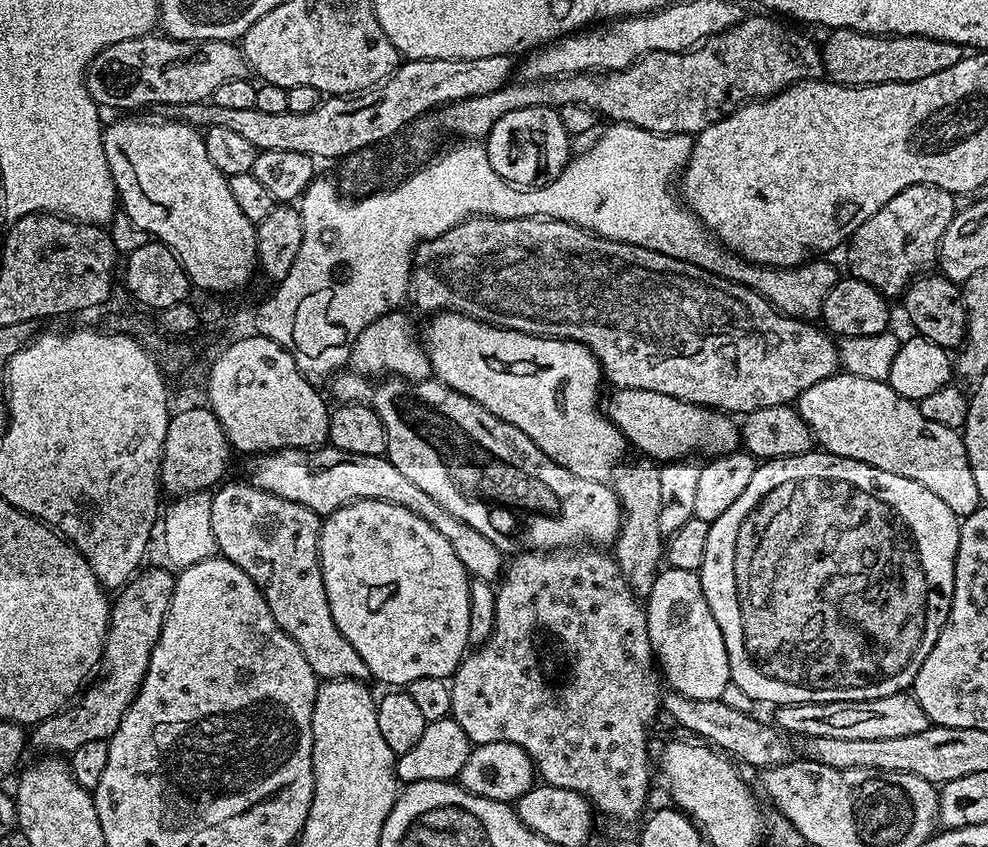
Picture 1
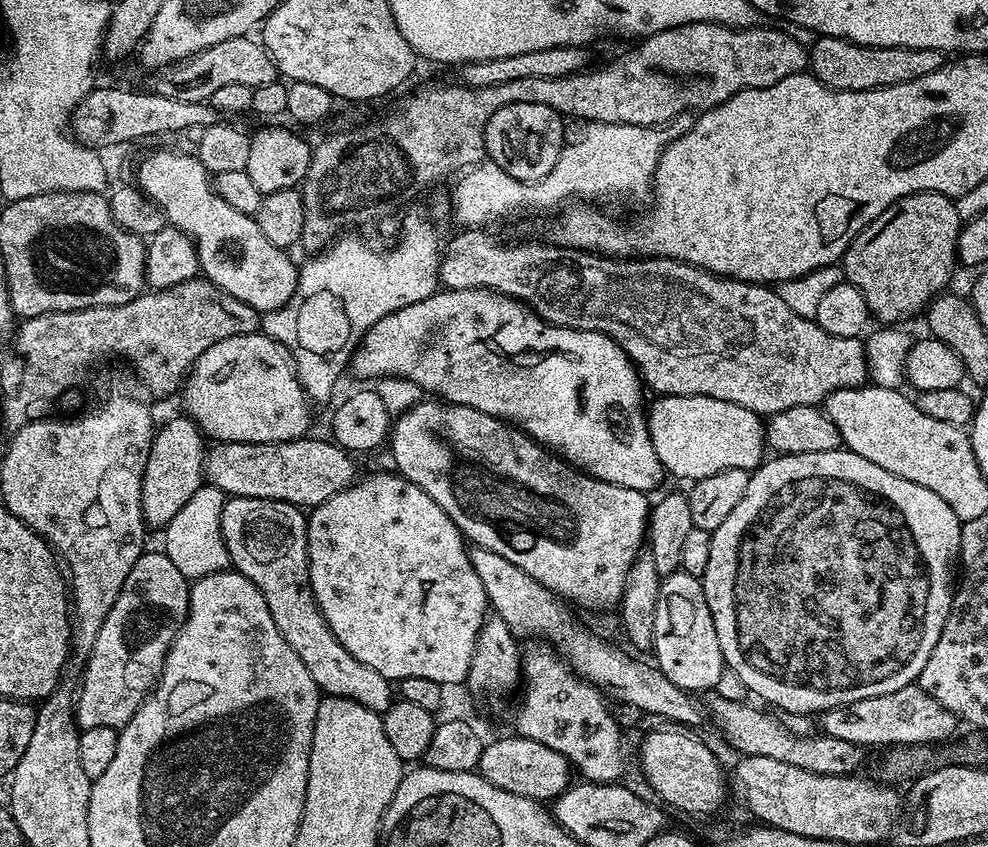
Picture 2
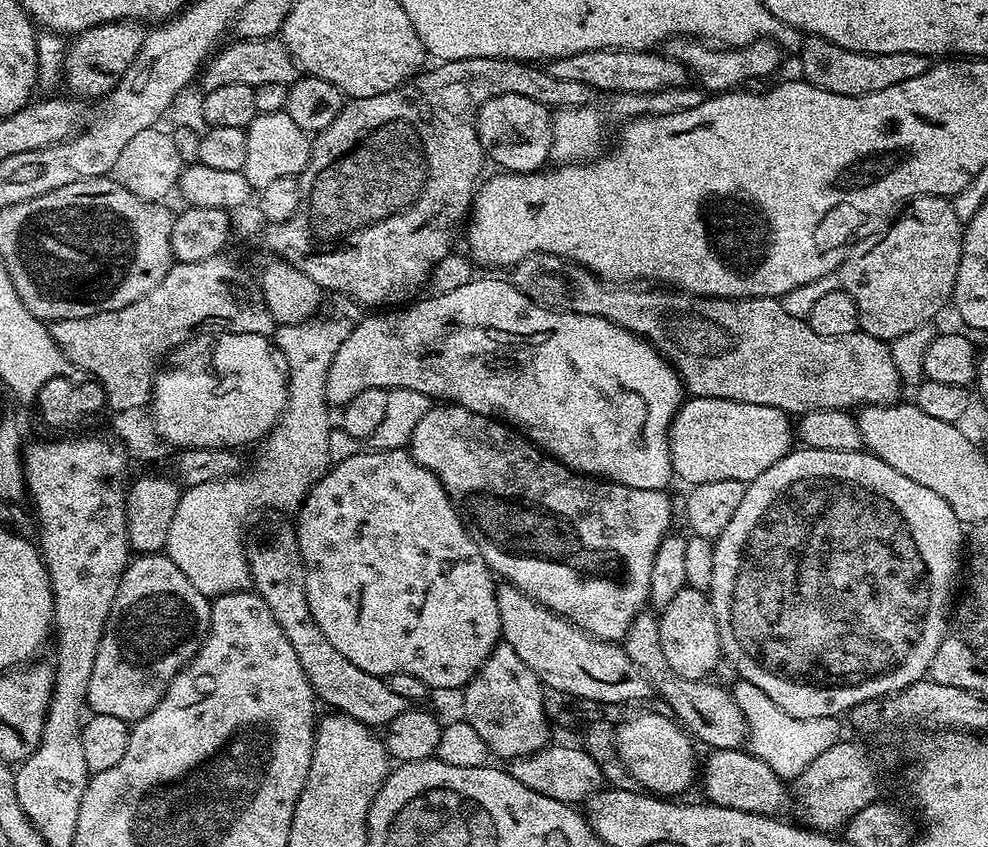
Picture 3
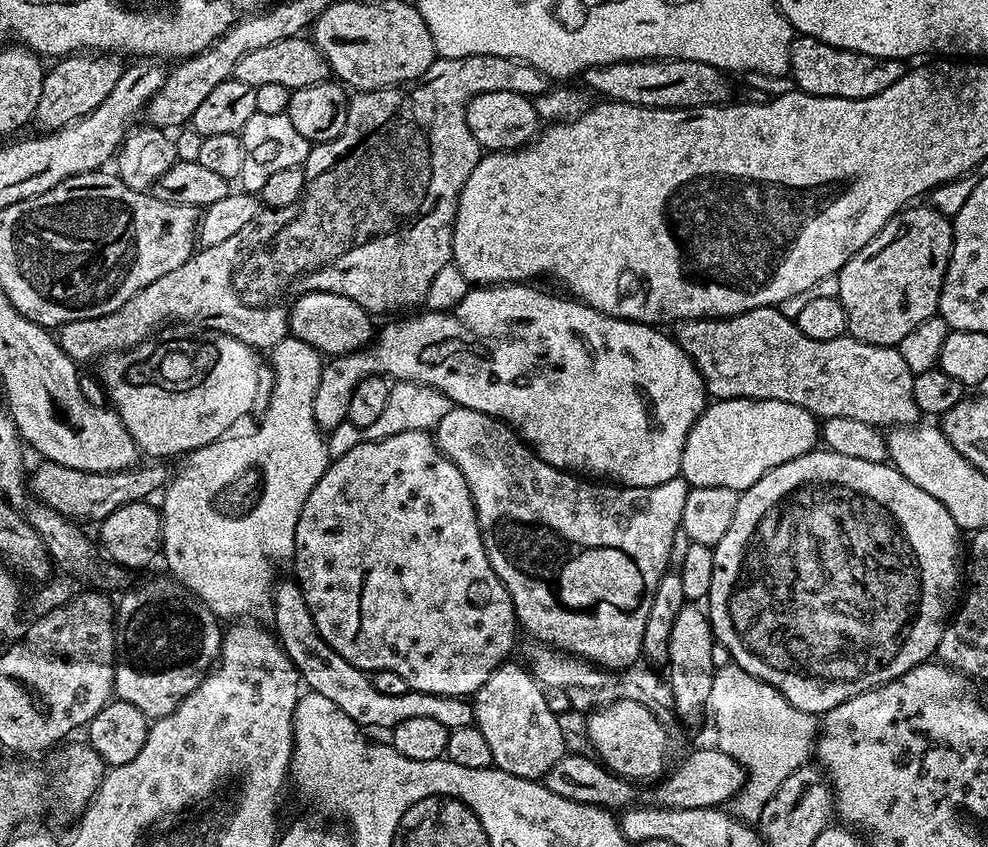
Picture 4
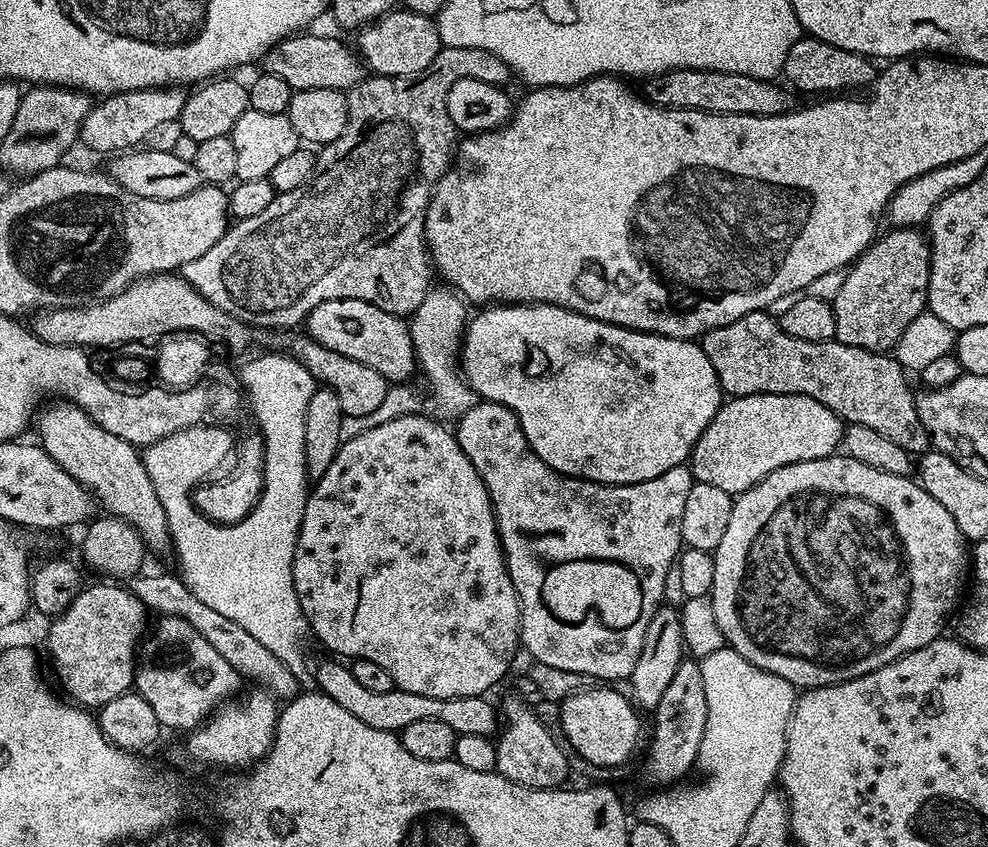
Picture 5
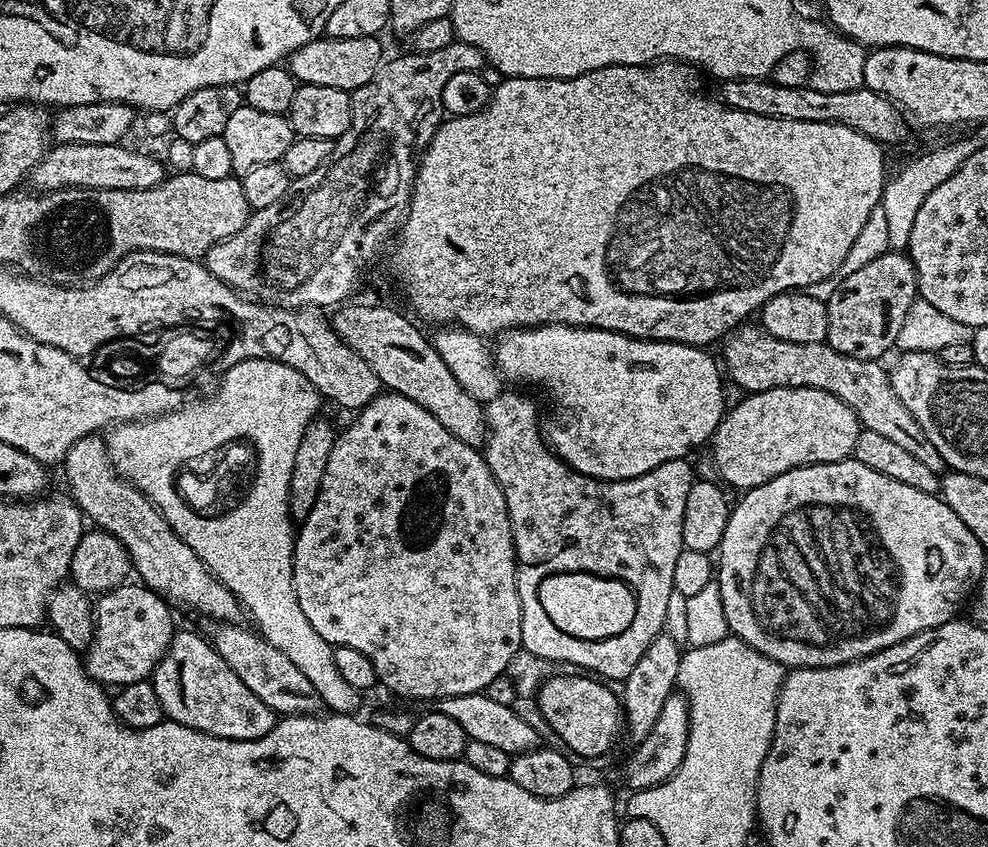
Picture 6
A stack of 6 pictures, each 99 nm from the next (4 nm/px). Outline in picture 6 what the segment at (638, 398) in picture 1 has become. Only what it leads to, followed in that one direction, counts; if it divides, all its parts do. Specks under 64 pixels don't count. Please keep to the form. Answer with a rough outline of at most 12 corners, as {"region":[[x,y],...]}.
{"region":[[775,388],[725,411],[710,441],[725,485],[852,456],[842,398]]}

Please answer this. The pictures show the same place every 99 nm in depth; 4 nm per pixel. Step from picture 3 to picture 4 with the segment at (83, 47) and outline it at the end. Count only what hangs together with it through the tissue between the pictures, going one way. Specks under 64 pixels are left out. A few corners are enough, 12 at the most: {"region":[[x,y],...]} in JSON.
{"region":[[109,51],[57,59],[34,120],[64,128],[98,110],[125,65]]}

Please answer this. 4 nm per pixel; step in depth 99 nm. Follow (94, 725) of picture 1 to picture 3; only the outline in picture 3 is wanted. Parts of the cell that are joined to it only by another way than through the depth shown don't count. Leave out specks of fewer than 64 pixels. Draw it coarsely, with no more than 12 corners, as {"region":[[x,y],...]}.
{"region":[[168,555],[129,559],[87,707],[141,720],[212,606]]}

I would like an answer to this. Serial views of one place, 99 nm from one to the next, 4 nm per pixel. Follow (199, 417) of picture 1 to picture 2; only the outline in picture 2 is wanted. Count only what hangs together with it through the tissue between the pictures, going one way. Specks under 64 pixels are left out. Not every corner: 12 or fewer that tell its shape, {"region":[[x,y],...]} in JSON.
{"region":[[191,416],[155,429],[142,478],[149,529],[205,483],[205,437]]}

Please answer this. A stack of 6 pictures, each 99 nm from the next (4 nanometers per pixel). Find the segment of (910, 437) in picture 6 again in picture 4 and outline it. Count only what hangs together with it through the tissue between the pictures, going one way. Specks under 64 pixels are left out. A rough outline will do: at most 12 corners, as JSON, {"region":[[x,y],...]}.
{"region":[[776,306],[686,320],[716,400],[912,426],[899,347],[811,340]]}

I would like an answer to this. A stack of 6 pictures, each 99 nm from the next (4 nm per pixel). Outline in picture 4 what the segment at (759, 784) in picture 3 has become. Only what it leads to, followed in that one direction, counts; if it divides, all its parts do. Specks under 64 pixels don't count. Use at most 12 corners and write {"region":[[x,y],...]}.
{"region":[[719,746],[692,752],[639,803],[720,808],[744,766]]}

